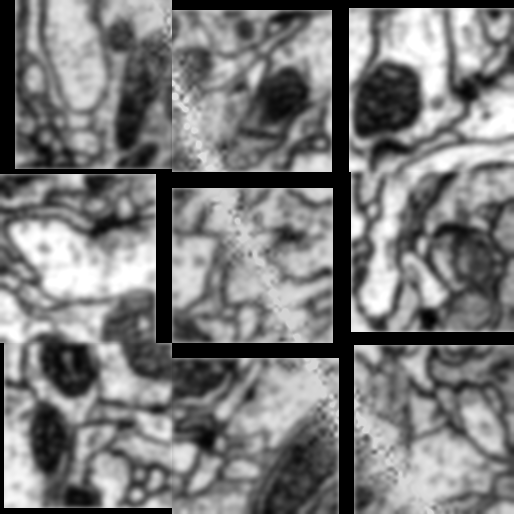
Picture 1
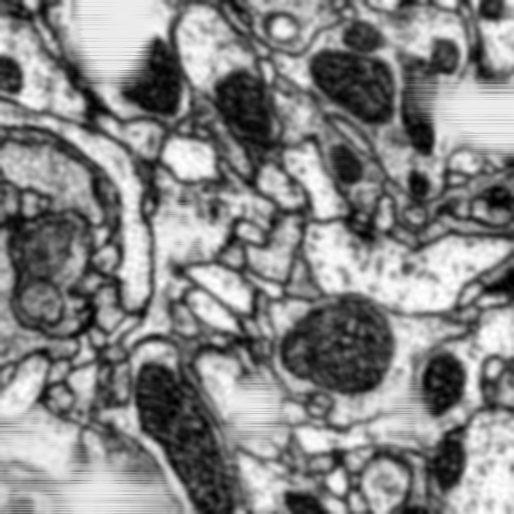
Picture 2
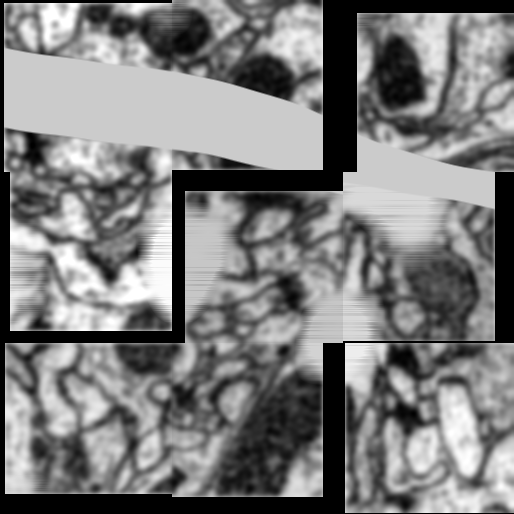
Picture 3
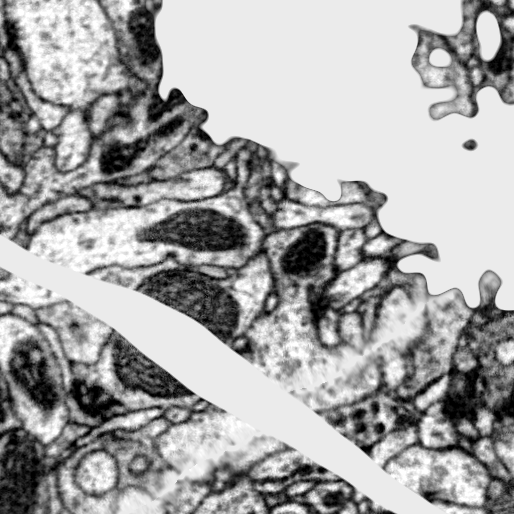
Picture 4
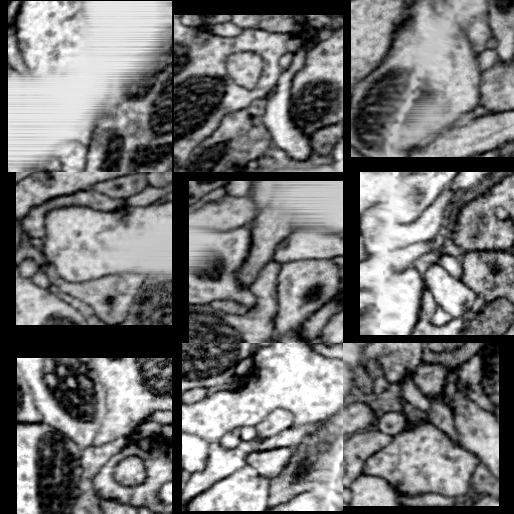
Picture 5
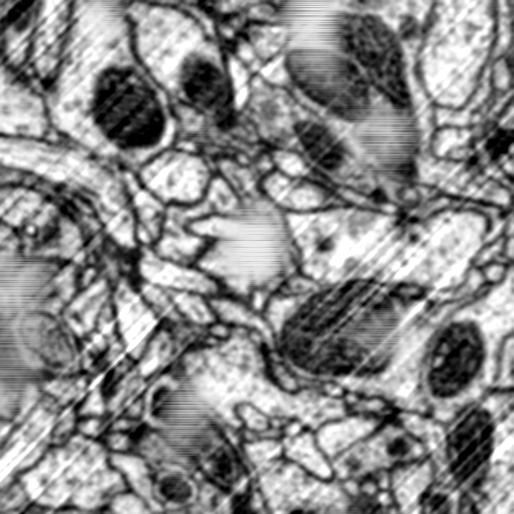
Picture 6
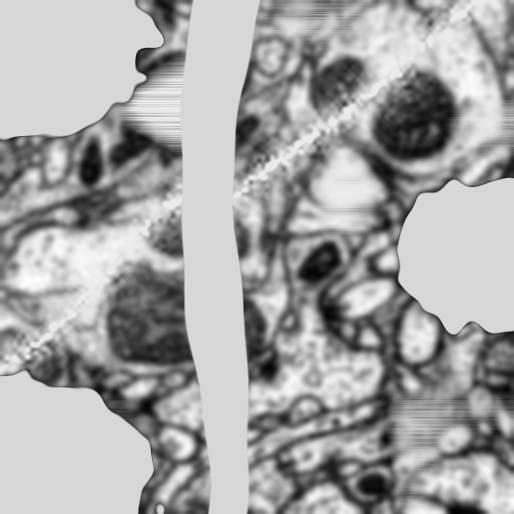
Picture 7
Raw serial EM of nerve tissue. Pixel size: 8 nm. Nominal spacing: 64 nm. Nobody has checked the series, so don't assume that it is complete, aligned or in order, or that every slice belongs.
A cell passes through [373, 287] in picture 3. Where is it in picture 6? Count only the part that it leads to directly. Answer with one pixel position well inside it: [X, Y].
[79, 316]

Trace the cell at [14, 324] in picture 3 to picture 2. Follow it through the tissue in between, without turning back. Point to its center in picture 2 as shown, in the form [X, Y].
[493, 367]

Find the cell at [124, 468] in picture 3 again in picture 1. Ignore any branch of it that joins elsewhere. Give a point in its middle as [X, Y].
[137, 495]

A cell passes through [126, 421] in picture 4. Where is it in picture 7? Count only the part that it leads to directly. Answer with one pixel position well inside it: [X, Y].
[137, 392]

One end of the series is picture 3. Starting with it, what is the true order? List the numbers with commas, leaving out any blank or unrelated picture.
3, 2, 1, 6, 5, 7, 4

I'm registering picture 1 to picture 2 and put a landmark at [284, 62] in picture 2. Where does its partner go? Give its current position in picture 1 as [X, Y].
[238, 61]

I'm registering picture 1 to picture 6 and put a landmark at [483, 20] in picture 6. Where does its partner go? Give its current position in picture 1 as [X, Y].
[50, 25]

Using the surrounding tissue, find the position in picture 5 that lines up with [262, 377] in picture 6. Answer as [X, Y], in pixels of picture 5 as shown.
[259, 384]

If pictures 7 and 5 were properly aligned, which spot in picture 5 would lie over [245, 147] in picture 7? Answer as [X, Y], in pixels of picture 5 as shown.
[228, 162]

